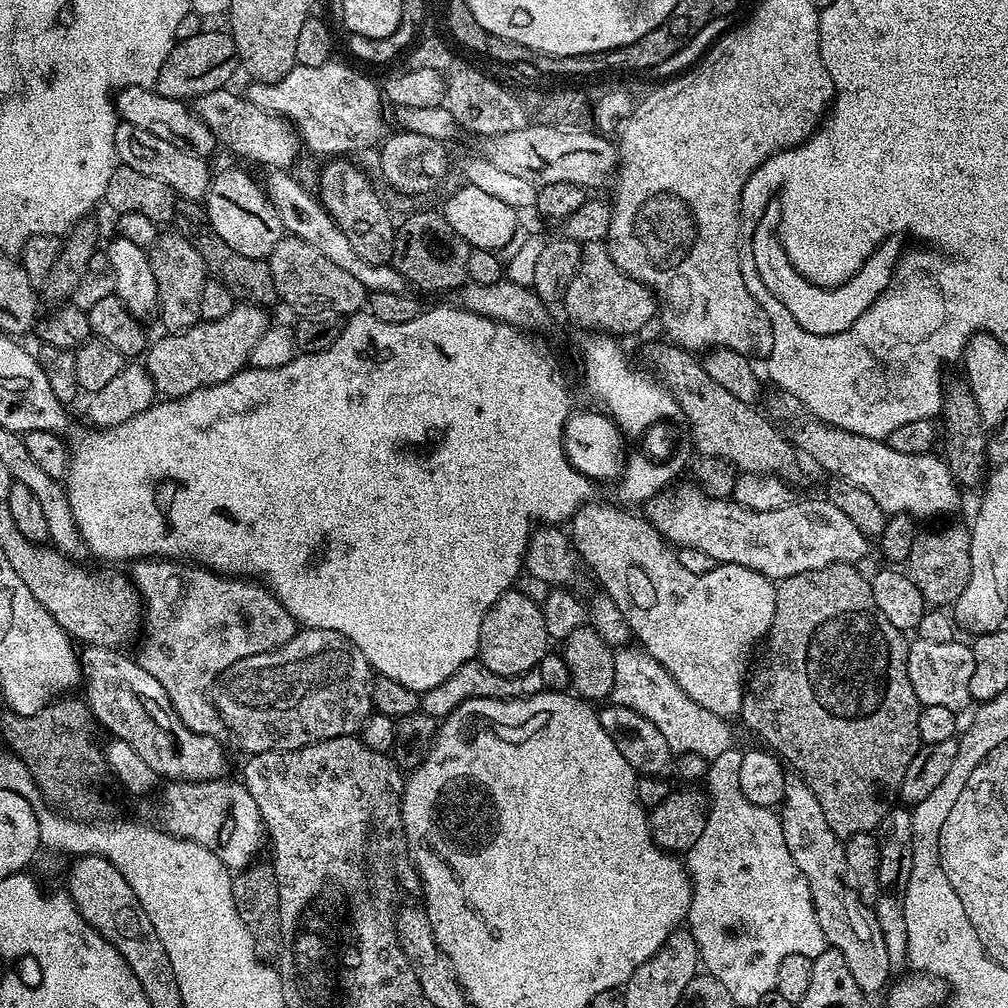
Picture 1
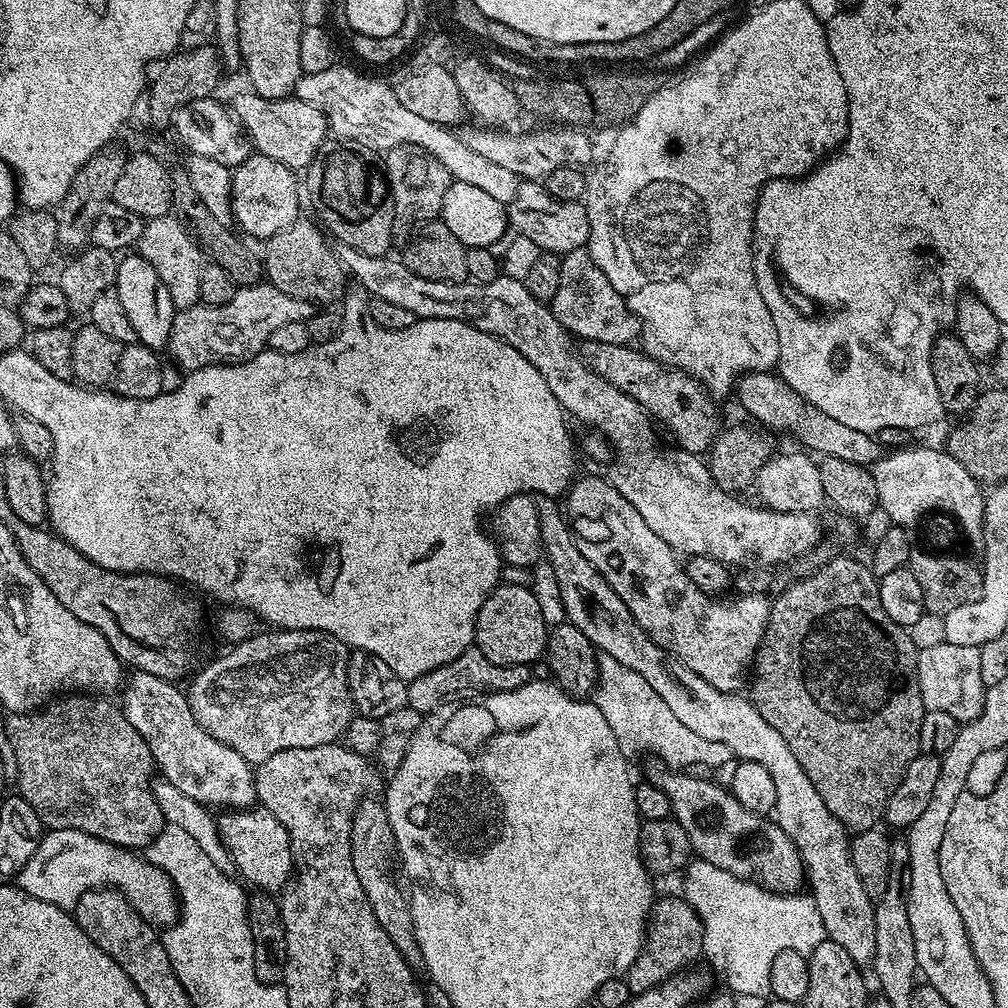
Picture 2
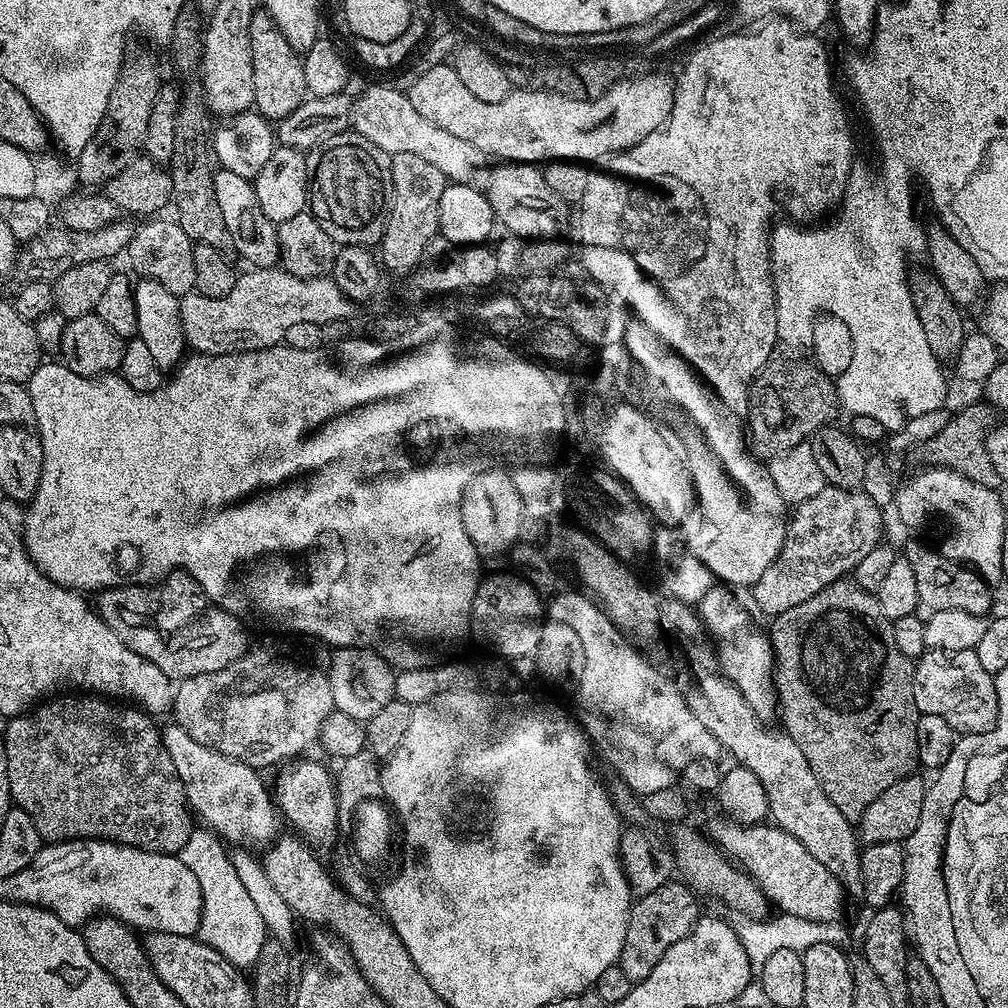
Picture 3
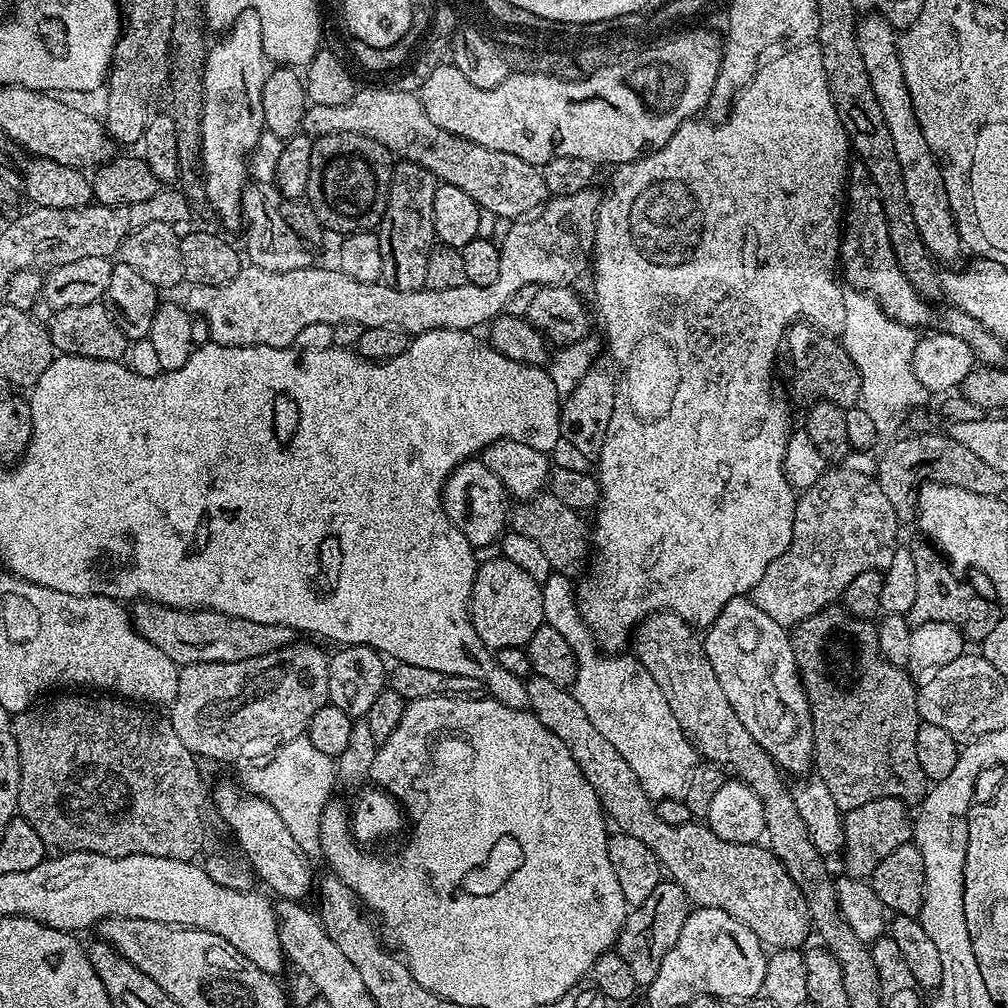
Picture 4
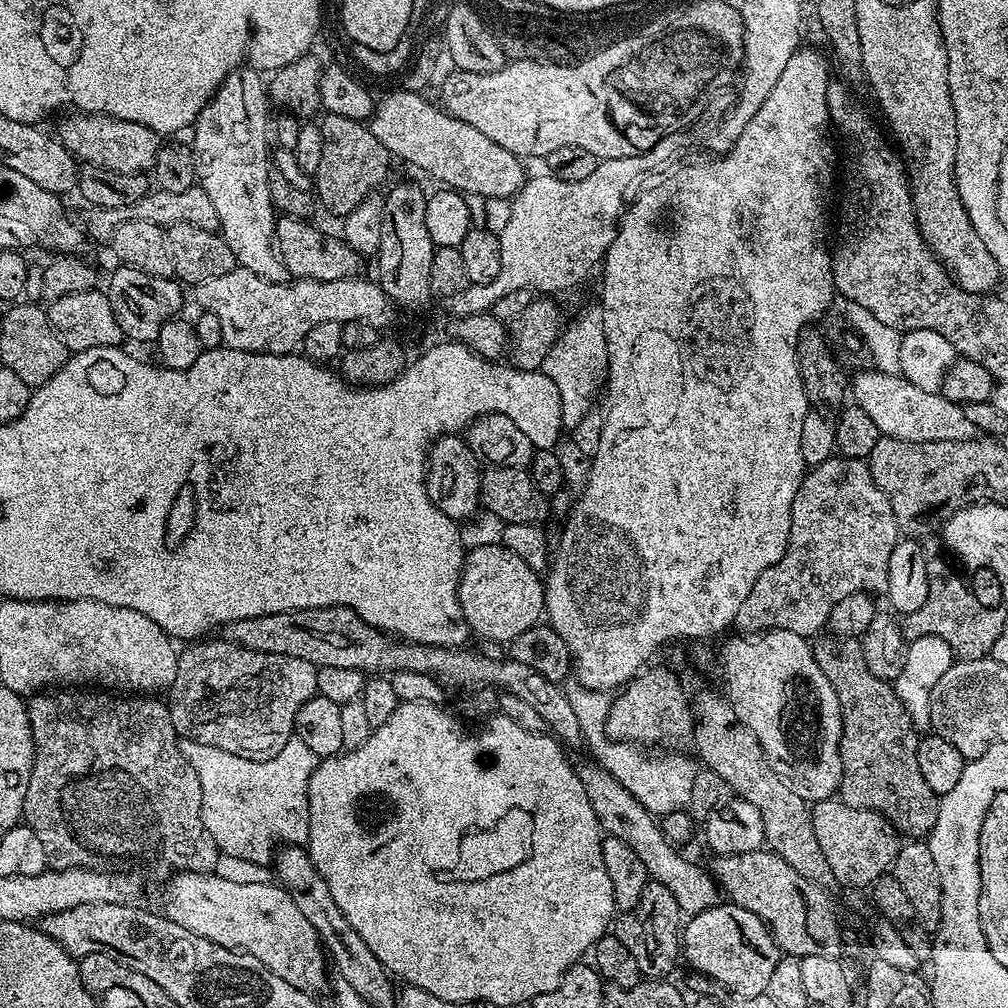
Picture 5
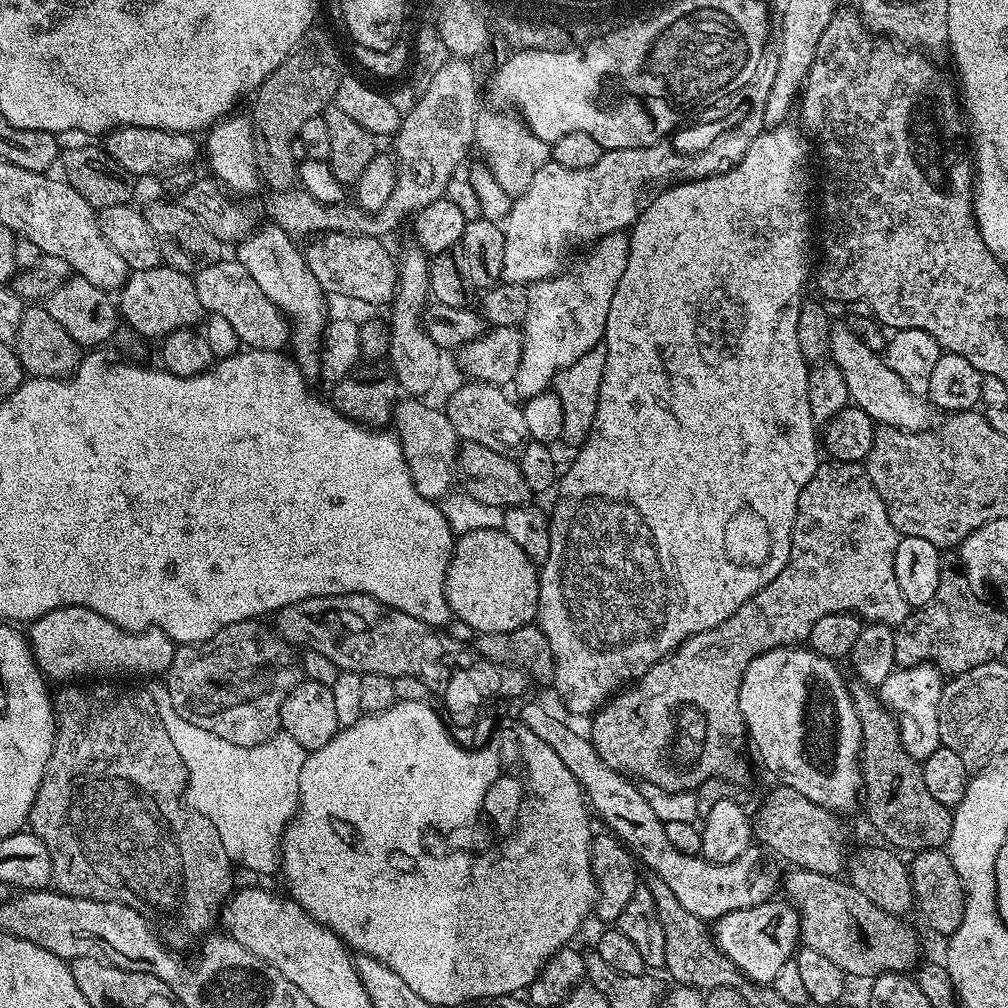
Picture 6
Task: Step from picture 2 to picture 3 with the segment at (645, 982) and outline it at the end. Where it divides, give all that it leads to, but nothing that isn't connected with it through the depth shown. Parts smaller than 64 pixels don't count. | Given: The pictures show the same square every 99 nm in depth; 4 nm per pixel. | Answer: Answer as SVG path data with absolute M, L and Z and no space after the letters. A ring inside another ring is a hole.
M669 882L658 886L650 894L639 897L633 903L630 922L626 930L626 942L622 946L618 966L633 982L645 980L658 966L666 950L674 946L674 942L682 942L686 934L692 932L697 920L701 919L700 904L697 893L683 882Z

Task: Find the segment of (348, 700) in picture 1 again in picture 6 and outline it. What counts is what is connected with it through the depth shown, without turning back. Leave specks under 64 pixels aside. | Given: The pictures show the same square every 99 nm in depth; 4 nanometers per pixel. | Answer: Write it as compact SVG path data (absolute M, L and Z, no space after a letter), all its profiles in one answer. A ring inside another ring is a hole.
M259 619L234 622L201 644L179 645L166 673L174 710L178 710L186 722L194 722L194 726L202 726L202 730L210 730L210 734L218 734L218 738L226 738L226 742L234 742L234 746L258 746L281 731L282 702L286 702L290 690L301 682L302 664L292 652L295 652L293 645Z

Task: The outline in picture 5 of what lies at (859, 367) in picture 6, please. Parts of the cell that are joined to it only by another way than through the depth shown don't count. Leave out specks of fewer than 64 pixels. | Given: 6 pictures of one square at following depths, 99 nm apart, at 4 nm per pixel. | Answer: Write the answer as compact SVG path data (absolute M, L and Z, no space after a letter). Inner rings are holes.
M860 372L850 380L850 396L878 426L881 436L906 442L966 442L977 439L974 422L966 419L963 407L939 392L927 392L895 372Z

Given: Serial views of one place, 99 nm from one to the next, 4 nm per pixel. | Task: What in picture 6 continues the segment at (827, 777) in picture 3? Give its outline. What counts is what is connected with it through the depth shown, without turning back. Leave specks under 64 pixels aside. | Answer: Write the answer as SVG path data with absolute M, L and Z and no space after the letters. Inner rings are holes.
M856 682L851 685L852 701L858 710L858 718L862 722L862 746L860 747L860 774L862 777L862 808L868 811L868 820L874 827L880 831L880 836L885 845L891 846L893 849L899 850L904 854L915 854L917 852L925 852L931 848L943 849L947 845L950 838L950 830L952 829L953 809L942 806L942 802L936 801L930 794L929 788L926 786L926 778L922 778L921 761L910 758L910 754L906 754L906 750L902 746L902 738L898 734L898 722L893 718L892 711L880 701L879 695L873 689L867 688L865 684Z

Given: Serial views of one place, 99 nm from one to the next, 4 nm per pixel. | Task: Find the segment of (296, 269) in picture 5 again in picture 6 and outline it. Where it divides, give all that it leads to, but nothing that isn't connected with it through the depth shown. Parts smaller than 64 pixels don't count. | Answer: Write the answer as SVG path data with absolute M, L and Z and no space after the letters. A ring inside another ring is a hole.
M322 232L307 241L303 249L310 274L318 278L318 286L329 297L345 296L348 300L361 300L364 304L391 305L396 295L398 264L388 253L383 239L374 236L347 236L345 232Z

